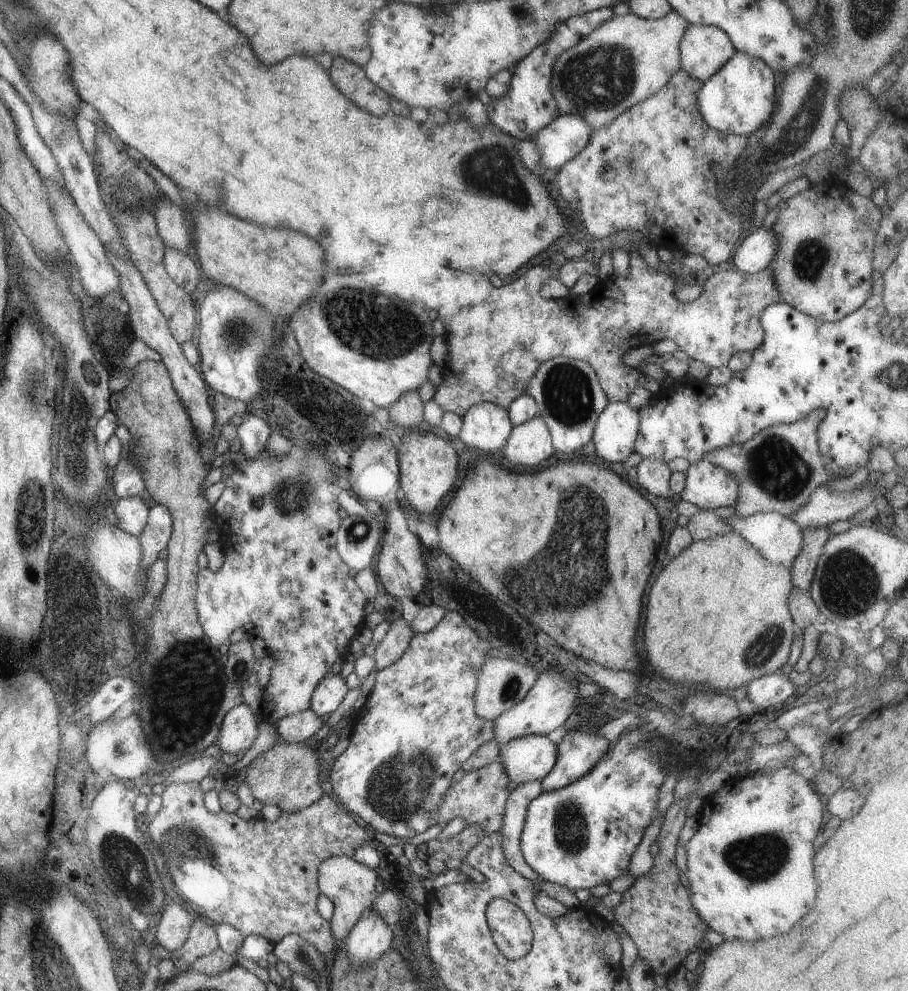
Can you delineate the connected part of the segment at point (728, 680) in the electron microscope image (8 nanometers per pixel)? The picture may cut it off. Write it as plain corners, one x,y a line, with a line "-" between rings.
737,532
723,533
709,537
702,541
689,543
673,560
666,564
659,572
647,600
647,612
645,612
645,624
643,624
643,644
647,652
647,660
655,672
659,672
665,680
677,680
677,682
689,682
689,684
707,684
711,688
737,688
741,684
747,684
757,677
775,672
787,662
789,645
795,634
795,626
790,615
787,601
792,580
790,568
779,563
769,562
761,556
761,553
752,547
747,541
743,541

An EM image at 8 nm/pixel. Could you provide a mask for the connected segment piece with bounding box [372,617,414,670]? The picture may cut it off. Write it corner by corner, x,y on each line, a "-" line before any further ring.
401,617
389,624
389,628
379,642
372,655
374,668
377,670
395,662
406,649
410,638
414,635
410,624

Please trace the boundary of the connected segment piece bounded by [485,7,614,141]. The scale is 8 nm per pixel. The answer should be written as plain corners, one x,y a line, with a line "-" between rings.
603,7
586,12
583,15
569,17
552,28
549,36
539,45
533,47
521,60
517,61
510,76
509,88
502,97
491,99
485,106
489,122
514,139
531,139
532,136
555,117
558,108
549,86
550,74
557,55
573,46
583,37
595,30
602,22
613,16
611,9

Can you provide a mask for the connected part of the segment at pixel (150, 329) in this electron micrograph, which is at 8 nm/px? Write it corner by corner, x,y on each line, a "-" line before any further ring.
103,245
107,260
114,266
120,280
121,296
126,300
128,310
128,326
135,338
142,340
151,350
155,350
159,354
161,363
169,373
175,392
191,421
194,428
194,434
200,442
200,446
211,438
211,428
213,428
214,414
209,408
207,401
207,392
205,391
205,383
197,374
197,370
193,365
187,362
183,356
182,350
176,340
171,336
166,320
161,312
158,311
157,305
147,285
143,282
139,271
131,264
131,262
123,262
117,258
109,249

